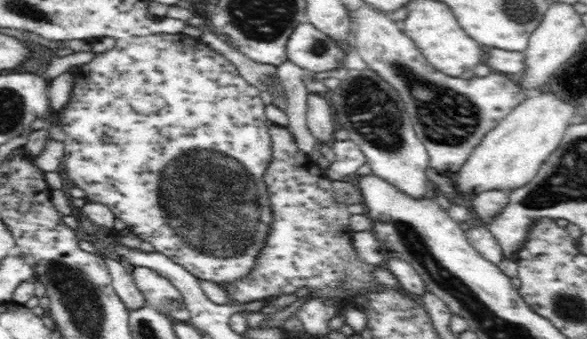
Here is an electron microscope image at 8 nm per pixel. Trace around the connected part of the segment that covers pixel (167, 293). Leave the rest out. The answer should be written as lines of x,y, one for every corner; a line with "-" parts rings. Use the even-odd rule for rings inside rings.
138,266
133,268
132,277
147,305
160,310
160,313
168,314
169,318
189,323
190,312
186,309
181,293
161,274

